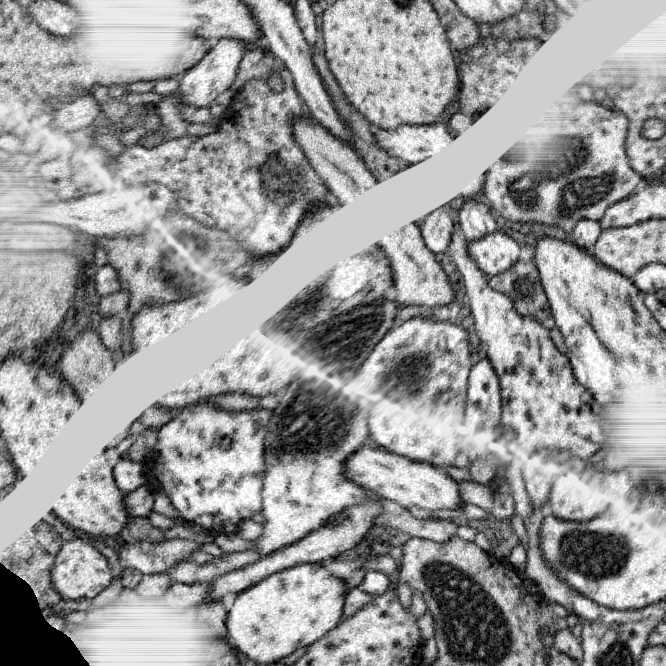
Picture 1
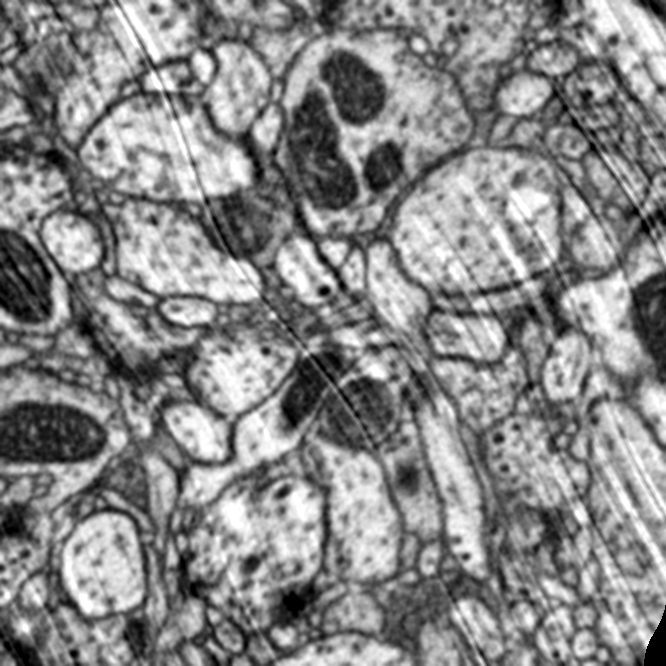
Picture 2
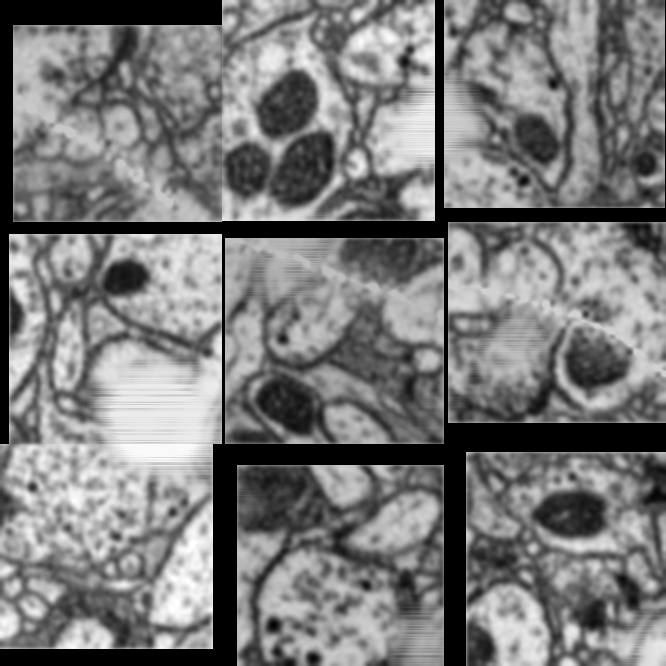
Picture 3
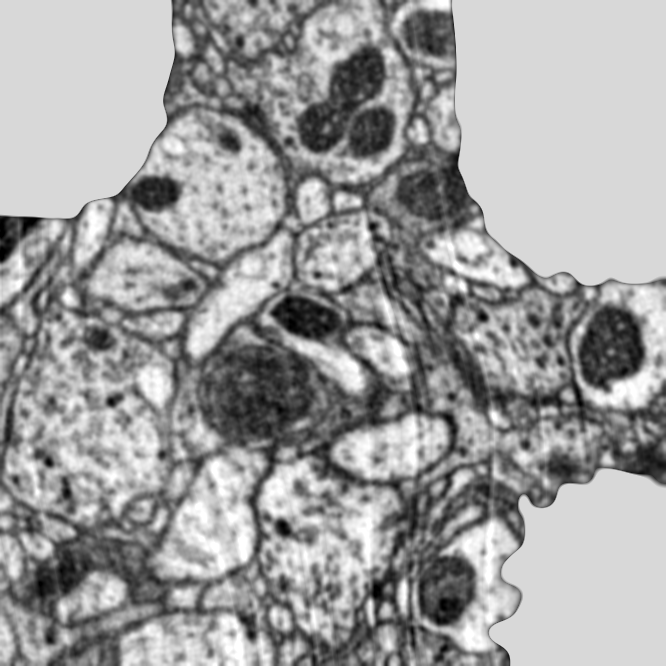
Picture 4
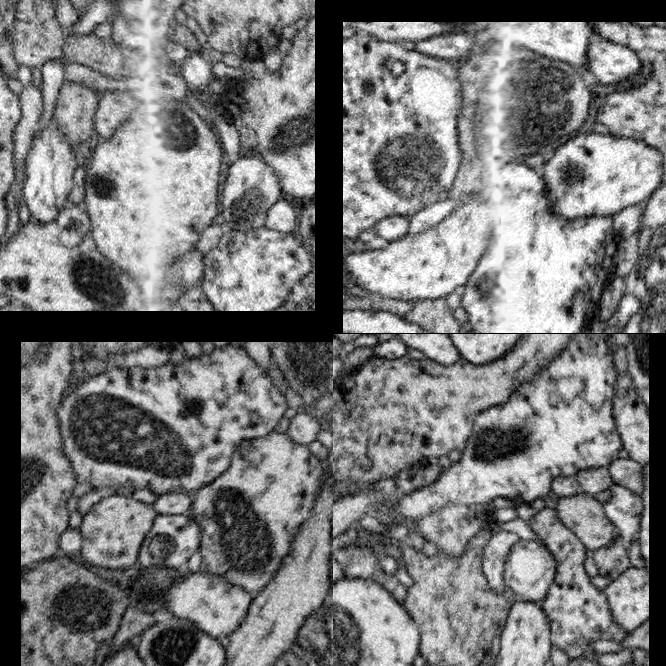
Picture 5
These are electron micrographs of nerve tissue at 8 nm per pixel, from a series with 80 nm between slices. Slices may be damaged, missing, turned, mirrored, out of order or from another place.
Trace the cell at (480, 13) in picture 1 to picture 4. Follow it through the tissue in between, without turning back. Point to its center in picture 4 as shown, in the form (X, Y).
(182, 40)

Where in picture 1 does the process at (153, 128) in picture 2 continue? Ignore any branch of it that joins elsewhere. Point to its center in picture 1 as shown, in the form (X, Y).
(615, 348)

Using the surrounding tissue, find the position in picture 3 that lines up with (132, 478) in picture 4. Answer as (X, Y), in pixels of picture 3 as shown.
(122, 539)

